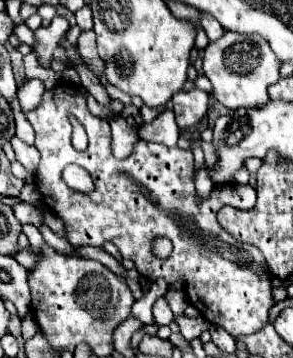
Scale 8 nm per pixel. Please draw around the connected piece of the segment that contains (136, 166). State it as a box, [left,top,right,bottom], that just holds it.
[25,81,275,339]

